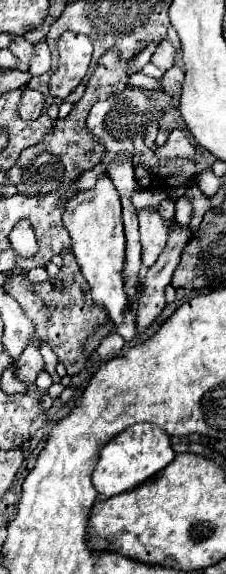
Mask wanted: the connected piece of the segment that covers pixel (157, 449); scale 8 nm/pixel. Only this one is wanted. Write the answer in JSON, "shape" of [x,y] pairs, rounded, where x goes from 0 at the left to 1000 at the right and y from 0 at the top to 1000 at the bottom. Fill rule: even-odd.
{"shape":[[[606,737],[562,747],[544,747],[527,758],[509,758],[456,782],[429,803],[429,814],[412,821],[412,848],[438,855],[447,869],[509,866],[527,859],[580,855],[642,841],[659,831],[677,831],[704,817],[748,810],[765,803],[774,786],[757,782],[748,758],[668,740],[668,737]]]}

